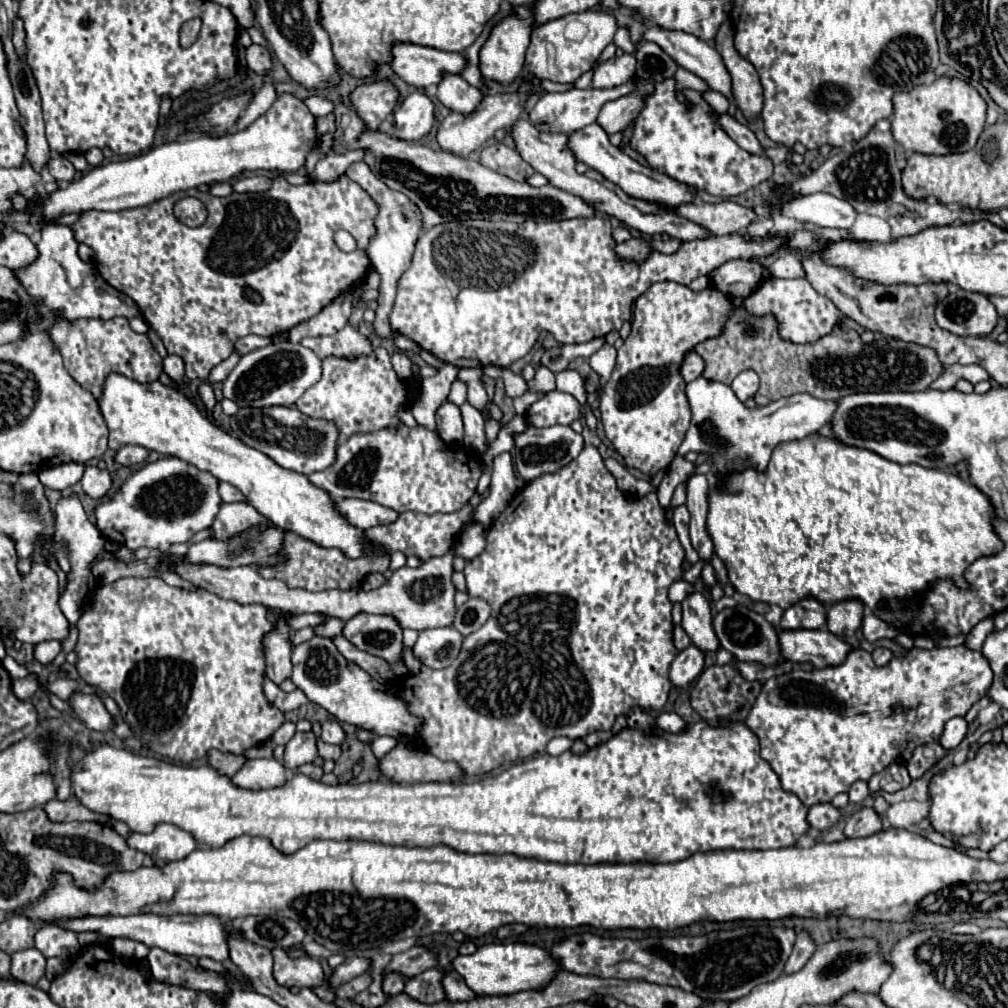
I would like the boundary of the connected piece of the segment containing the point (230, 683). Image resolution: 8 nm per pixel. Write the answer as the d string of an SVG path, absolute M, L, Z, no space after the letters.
M120 578L112 584L98 586L92 594L92 602L88 604L86 612L82 612L78 620L78 674L82 680L88 684L100 688L106 692L110 698L114 698L122 710L124 720L132 728L134 736L154 752L168 756L176 762L196 762L206 756L210 748L216 748L226 754L240 754L246 748L252 748L260 742L266 742L280 726L285 722L284 714L275 706L272 706L264 694L264 674L266 674L266 658L264 658L264 636L274 630L276 624L268 616L268 610L262 604L248 604L242 606L234 600L224 600L218 594L212 594L208 590L196 590L196 592L186 592L174 586L168 586L162 578Z

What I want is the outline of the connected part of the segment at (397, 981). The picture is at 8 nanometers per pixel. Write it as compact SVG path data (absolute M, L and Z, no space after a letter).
M392 972L390 976L386 976L386 978L384 978L384 982L382 982L382 990L384 990L384 994L386 994L386 996L402 994L402 990L404 990L404 978L402 978L402 976L398 976L396 972Z

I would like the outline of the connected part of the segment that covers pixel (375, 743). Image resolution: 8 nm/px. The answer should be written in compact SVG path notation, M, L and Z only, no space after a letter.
M378 736L372 740L372 752L376 758L384 758L394 746L398 744L398 739L391 736Z

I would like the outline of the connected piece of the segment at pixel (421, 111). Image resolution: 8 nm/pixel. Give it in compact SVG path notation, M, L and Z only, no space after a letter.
M412 92L396 110L394 126L396 134L402 140L414 142L426 136L434 124L434 102L426 92Z

